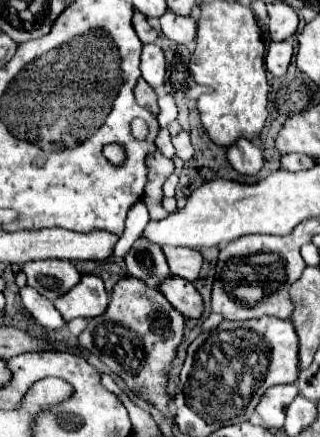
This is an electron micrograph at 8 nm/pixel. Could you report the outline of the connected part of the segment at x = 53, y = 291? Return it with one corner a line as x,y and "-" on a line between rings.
46,259
26,263
22,269
28,277
28,285
50,301
68,293
80,281
80,273
70,261

